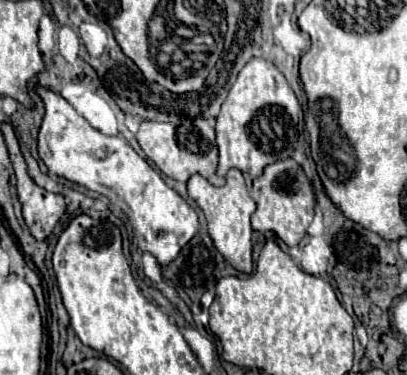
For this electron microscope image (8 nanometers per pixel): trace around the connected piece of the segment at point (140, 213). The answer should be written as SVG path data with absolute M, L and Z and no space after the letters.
M44 87L38 89L38 95L46 105L38 135L38 153L48 171L108 197L132 221L134 233L140 239L138 249L154 255L162 267L172 263L198 231L196 211L162 181L160 171L144 161L128 141L96 131L62 95Z

